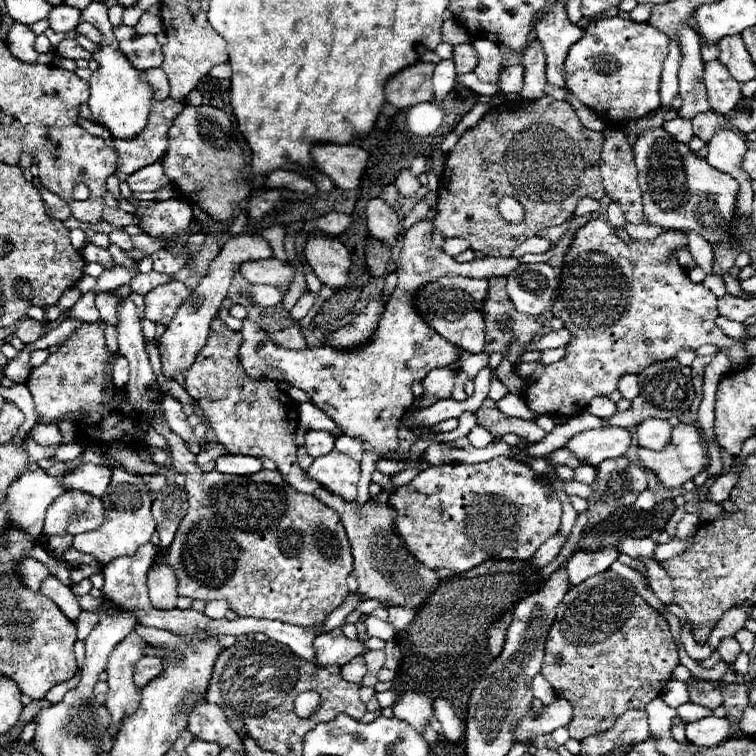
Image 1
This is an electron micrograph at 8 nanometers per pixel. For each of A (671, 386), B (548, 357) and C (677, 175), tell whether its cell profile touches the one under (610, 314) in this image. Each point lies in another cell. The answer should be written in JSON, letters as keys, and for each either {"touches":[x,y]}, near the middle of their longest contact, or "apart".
{"A":{"touches":[655,362]},"B":{"touches":[560,359]},"C":{"touches":[674,229]}}

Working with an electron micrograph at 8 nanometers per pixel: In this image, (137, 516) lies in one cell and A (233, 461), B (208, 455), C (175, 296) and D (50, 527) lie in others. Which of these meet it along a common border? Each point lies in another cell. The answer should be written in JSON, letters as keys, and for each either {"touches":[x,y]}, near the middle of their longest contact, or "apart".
{"A":"apart","B":"apart","C":"apart","D":{"touches":[102,523]}}

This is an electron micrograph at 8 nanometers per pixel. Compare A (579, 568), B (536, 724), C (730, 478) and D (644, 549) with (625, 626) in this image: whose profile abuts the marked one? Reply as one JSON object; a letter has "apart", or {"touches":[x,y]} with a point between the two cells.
{"A":{"touches":[592,576]},"B":{"touches":[571,705]},"C":"apart","D":"apart"}

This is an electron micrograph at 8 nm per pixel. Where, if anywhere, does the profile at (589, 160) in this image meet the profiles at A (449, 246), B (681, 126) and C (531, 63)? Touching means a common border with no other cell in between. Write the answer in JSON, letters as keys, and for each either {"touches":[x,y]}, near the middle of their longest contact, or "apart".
{"A":{"touches":[460,238]},"B":"apart","C":{"touches":[533,100]}}

